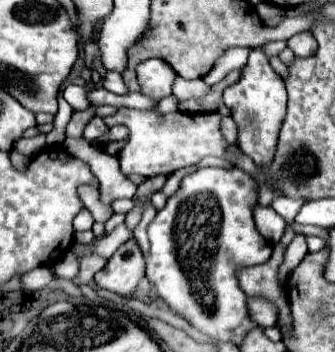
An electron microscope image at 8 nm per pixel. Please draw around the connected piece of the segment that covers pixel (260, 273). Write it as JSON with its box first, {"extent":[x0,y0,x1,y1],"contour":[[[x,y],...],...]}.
{"extent":[237,246,289,328],"contour":[[[275,246],[273,256],[267,260],[267,264],[263,262],[259,266],[241,268],[237,272],[239,286],[247,296],[265,296],[279,306],[279,320],[277,320],[279,328],[289,322],[289,300],[285,298],[283,288],[277,280],[277,268],[283,260],[283,252],[285,248]]]}

